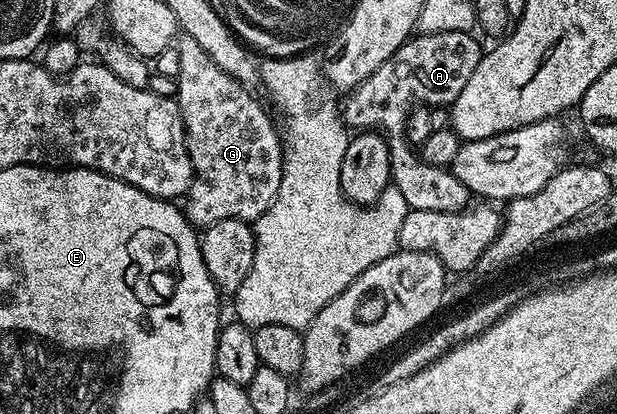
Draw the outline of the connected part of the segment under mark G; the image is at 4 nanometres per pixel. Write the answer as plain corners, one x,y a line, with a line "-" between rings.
178,36
175,47
179,51
177,106
185,124
194,175
187,194
189,206
184,206
183,212
194,227
214,225
219,219
256,222
279,191
283,141
278,126
273,126
270,110
265,110
246,86
227,75
195,39

